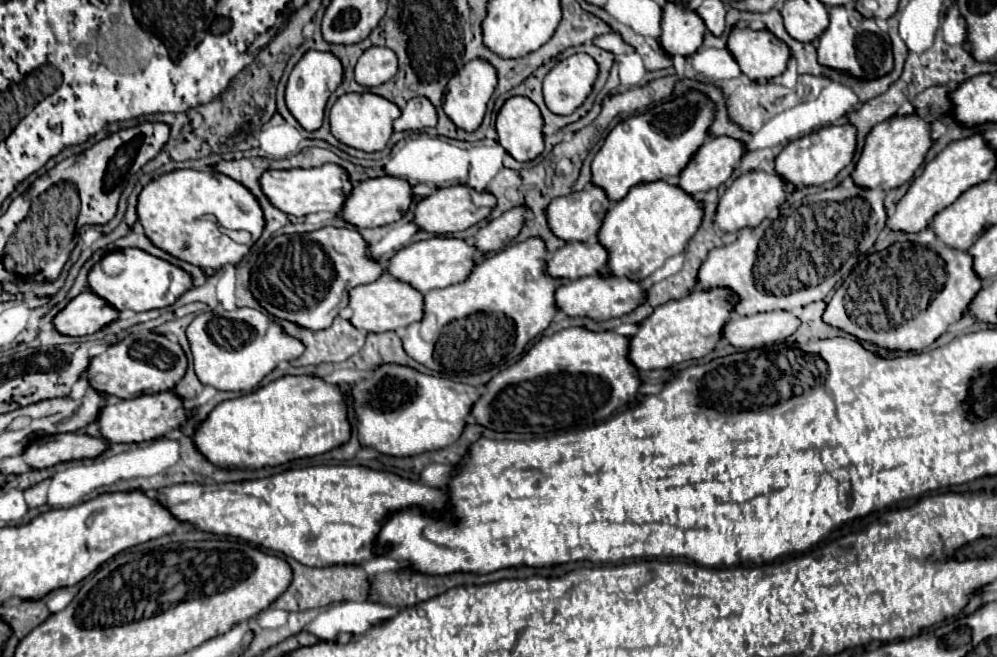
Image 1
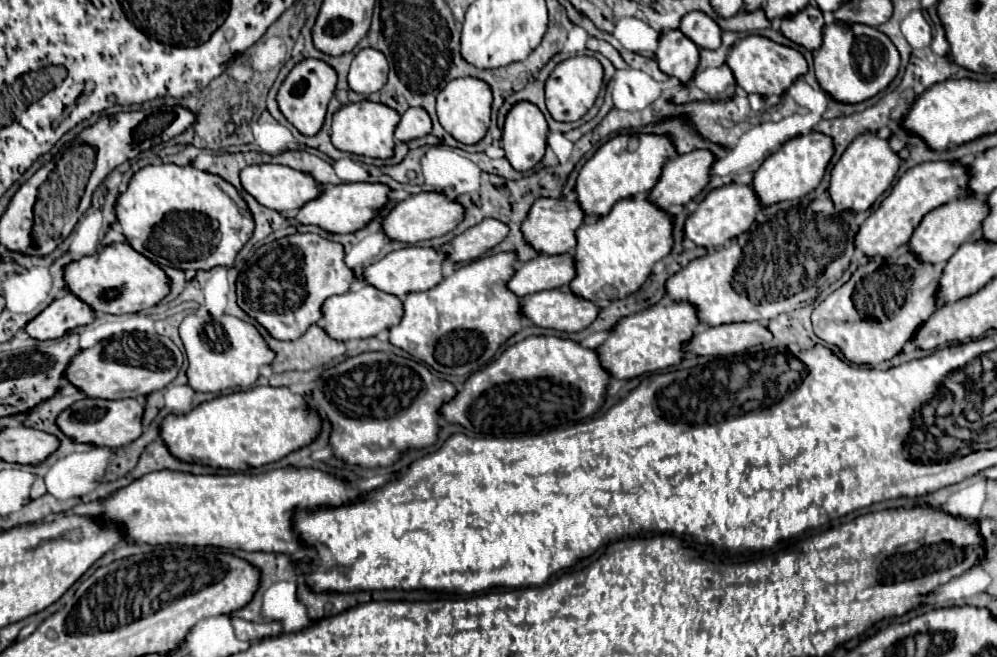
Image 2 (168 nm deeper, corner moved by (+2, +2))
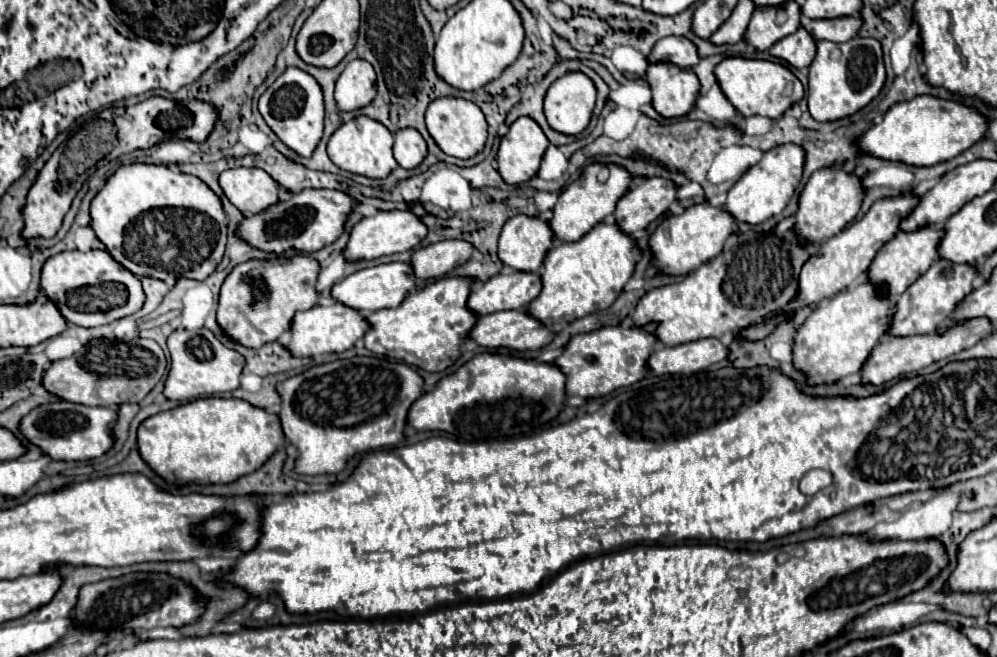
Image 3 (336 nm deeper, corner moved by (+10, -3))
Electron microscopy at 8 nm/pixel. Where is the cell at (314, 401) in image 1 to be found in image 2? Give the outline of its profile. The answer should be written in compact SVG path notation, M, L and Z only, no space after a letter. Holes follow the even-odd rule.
M257 386L247 392L233 392L207 400L189 414L169 414L159 430L165 446L177 460L243 472L243 462L245 466L259 468L307 446L317 438L319 426L321 420L305 408L303 396L293 394L289 388Z

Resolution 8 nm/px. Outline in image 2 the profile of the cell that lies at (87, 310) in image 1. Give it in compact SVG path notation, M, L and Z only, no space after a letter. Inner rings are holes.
M67 294L53 300L41 314L25 324L25 332L35 340L53 340L61 338L67 330L85 326L93 320L93 310L87 304L81 304L77 296Z

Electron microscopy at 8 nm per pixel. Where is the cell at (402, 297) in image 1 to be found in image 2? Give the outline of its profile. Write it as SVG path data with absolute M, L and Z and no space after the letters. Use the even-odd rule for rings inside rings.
M363 286L357 292L345 292L331 296L321 306L321 322L319 326L325 330L325 334L333 340L347 342L347 340L361 340L377 336L381 330L391 328L401 320L401 302L397 296L389 296L385 292L377 292L375 288Z

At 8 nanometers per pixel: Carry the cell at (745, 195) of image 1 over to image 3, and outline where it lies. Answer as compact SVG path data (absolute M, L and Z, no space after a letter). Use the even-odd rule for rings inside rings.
M695 203L689 209L685 209L681 215L667 217L651 235L649 245L655 263L663 265L663 273L683 275L683 273L691 273L701 263L717 257L727 237L733 233L733 227L735 227L735 217L723 207L713 207L709 203Z

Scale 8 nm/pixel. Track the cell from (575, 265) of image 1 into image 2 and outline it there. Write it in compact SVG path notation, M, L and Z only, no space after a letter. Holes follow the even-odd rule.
M537 256L517 266L507 288L523 298L543 290L565 288L569 280L573 280L573 256Z

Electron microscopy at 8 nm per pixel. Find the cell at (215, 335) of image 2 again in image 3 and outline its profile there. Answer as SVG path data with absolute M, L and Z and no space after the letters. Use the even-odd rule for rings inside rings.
M207 327L201 329L175 329L167 339L171 351L171 371L165 383L165 397L175 401L189 401L197 397L211 397L215 393L235 391L241 383L241 373L245 367L245 357L235 349L223 345L215 333Z

